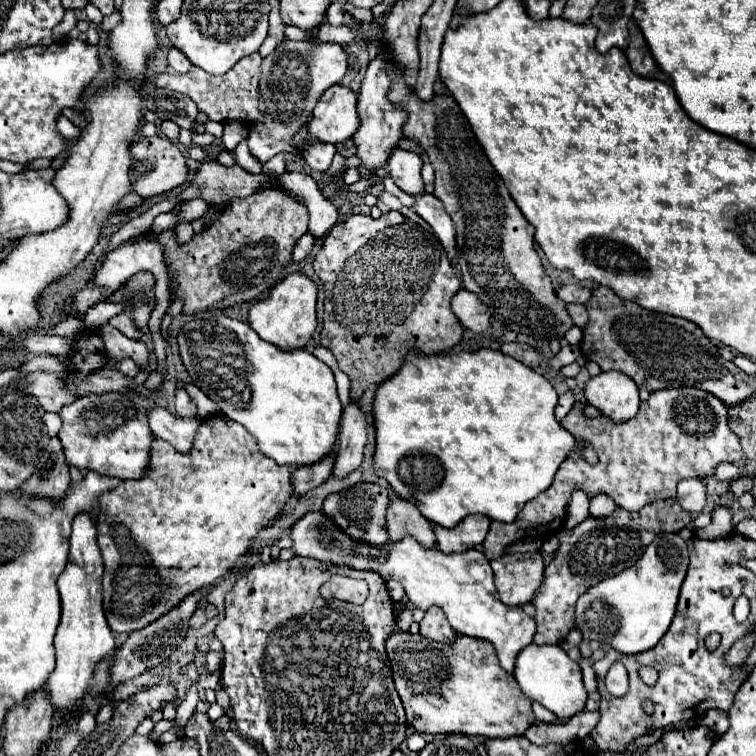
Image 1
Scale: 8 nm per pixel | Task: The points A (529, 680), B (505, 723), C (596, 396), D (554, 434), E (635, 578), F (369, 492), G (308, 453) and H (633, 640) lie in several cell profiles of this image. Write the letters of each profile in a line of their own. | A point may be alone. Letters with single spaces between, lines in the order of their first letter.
A
B
C
D
E H
F
G

